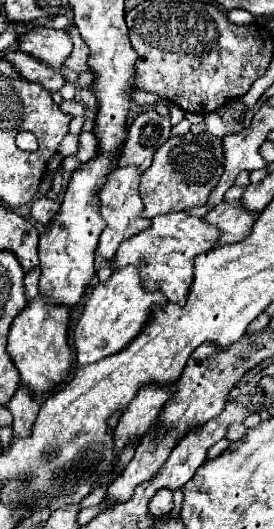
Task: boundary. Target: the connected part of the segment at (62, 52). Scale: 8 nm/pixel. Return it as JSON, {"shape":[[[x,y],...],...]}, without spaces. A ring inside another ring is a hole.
{"shape":[[[35,28],[35,34],[23,34],[19,38],[19,50],[35,56],[37,60],[51,64],[53,68],[63,68],[63,62],[69,58],[73,44],[65,30],[53,28]]]}

